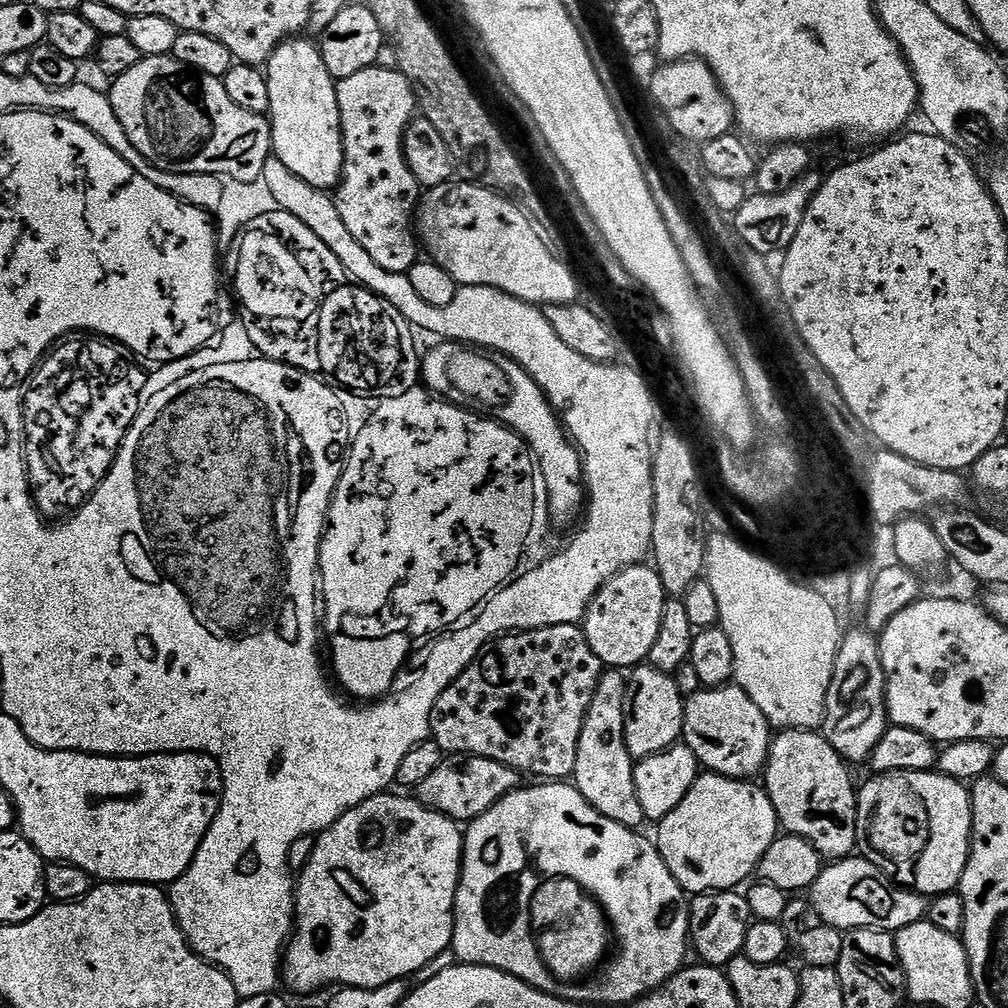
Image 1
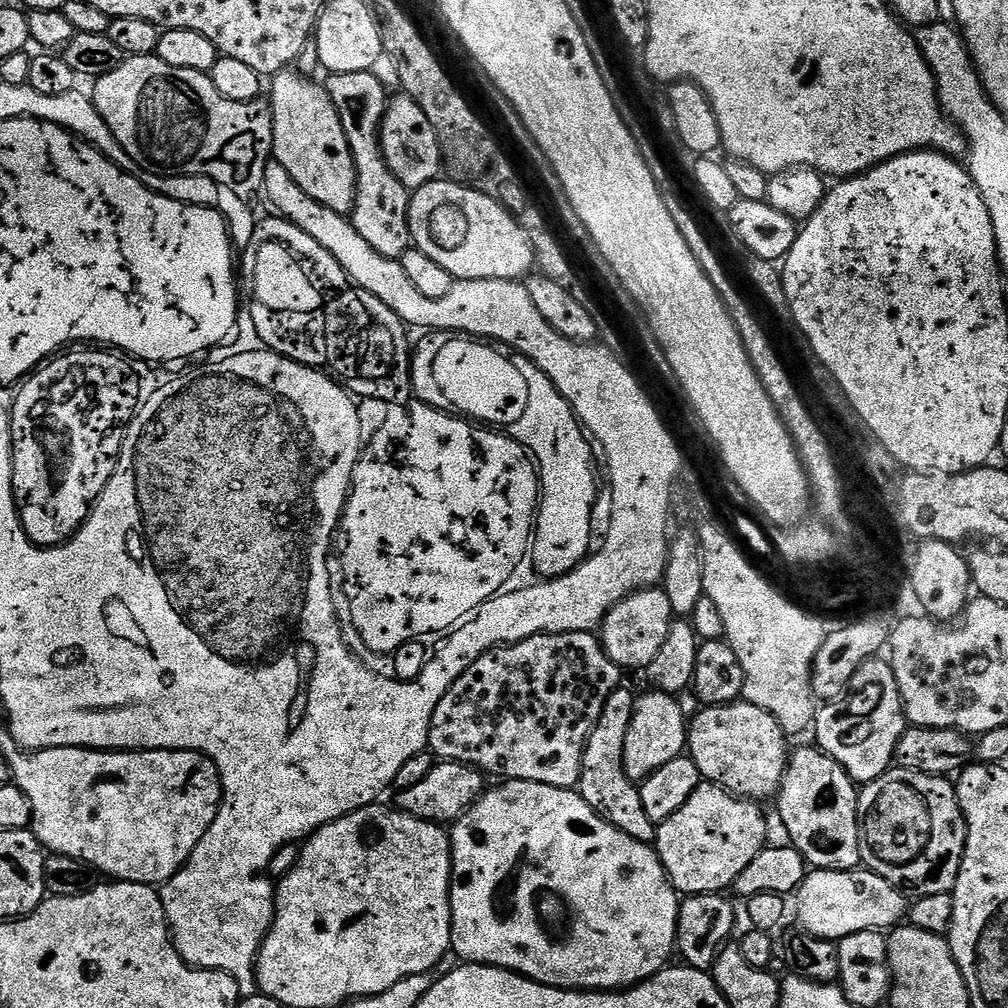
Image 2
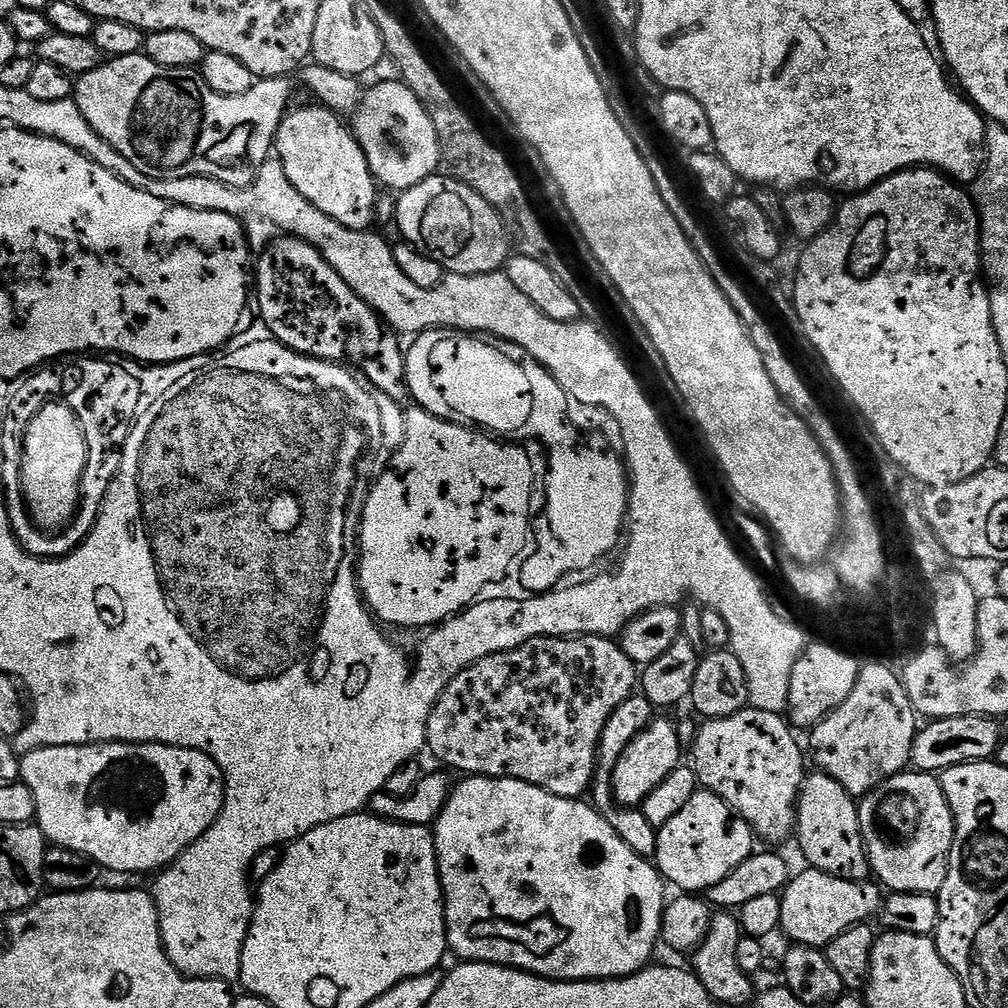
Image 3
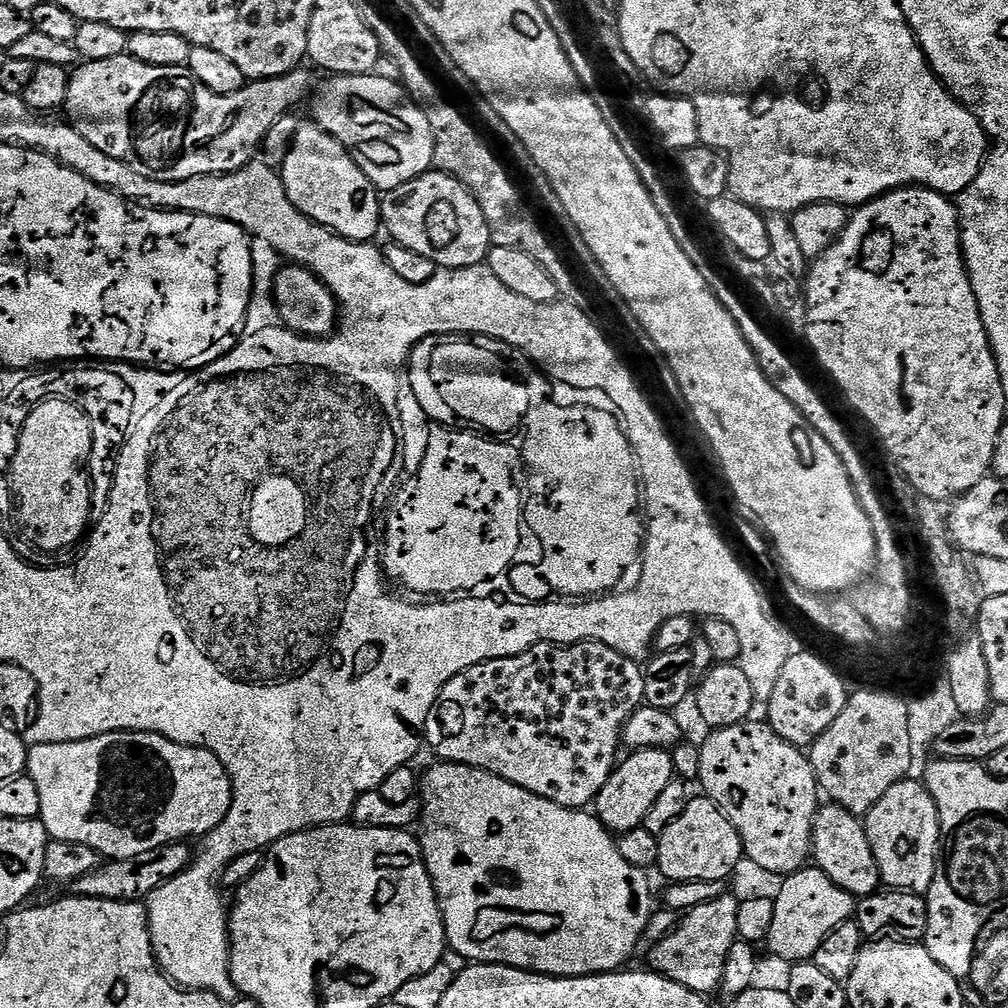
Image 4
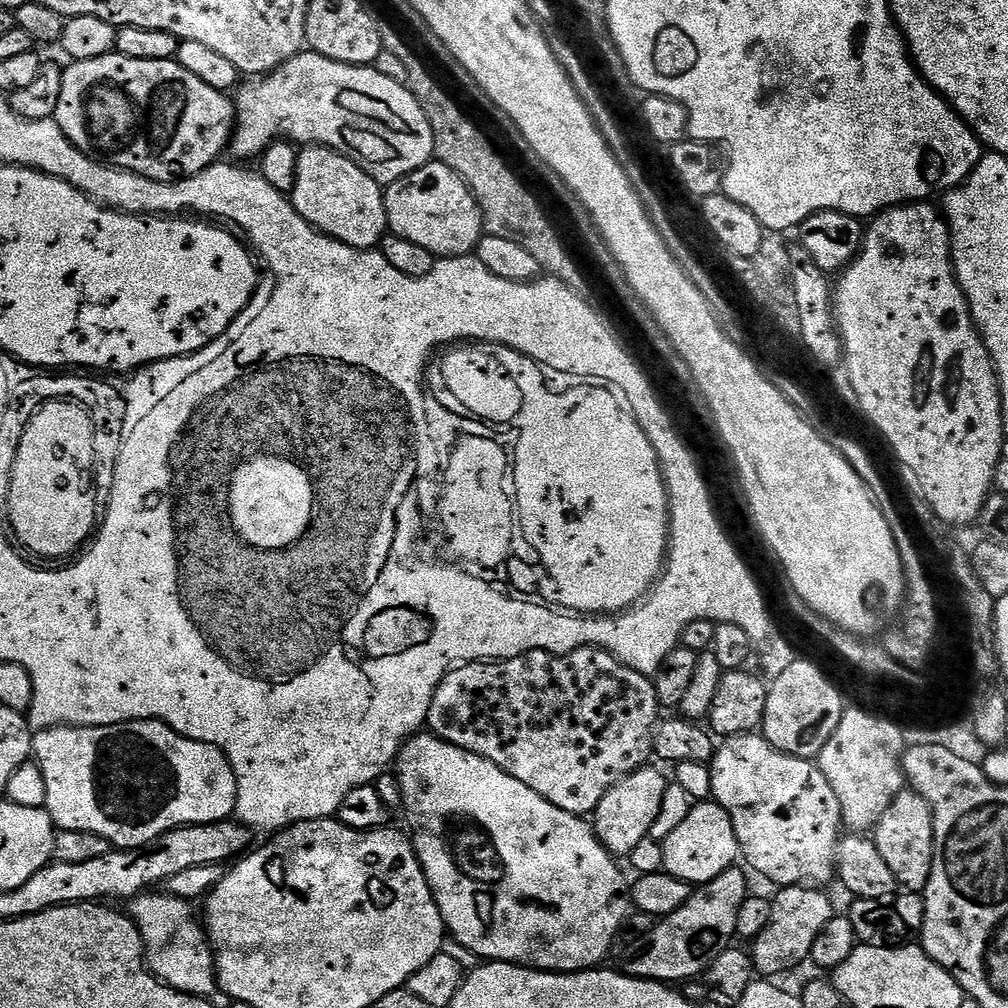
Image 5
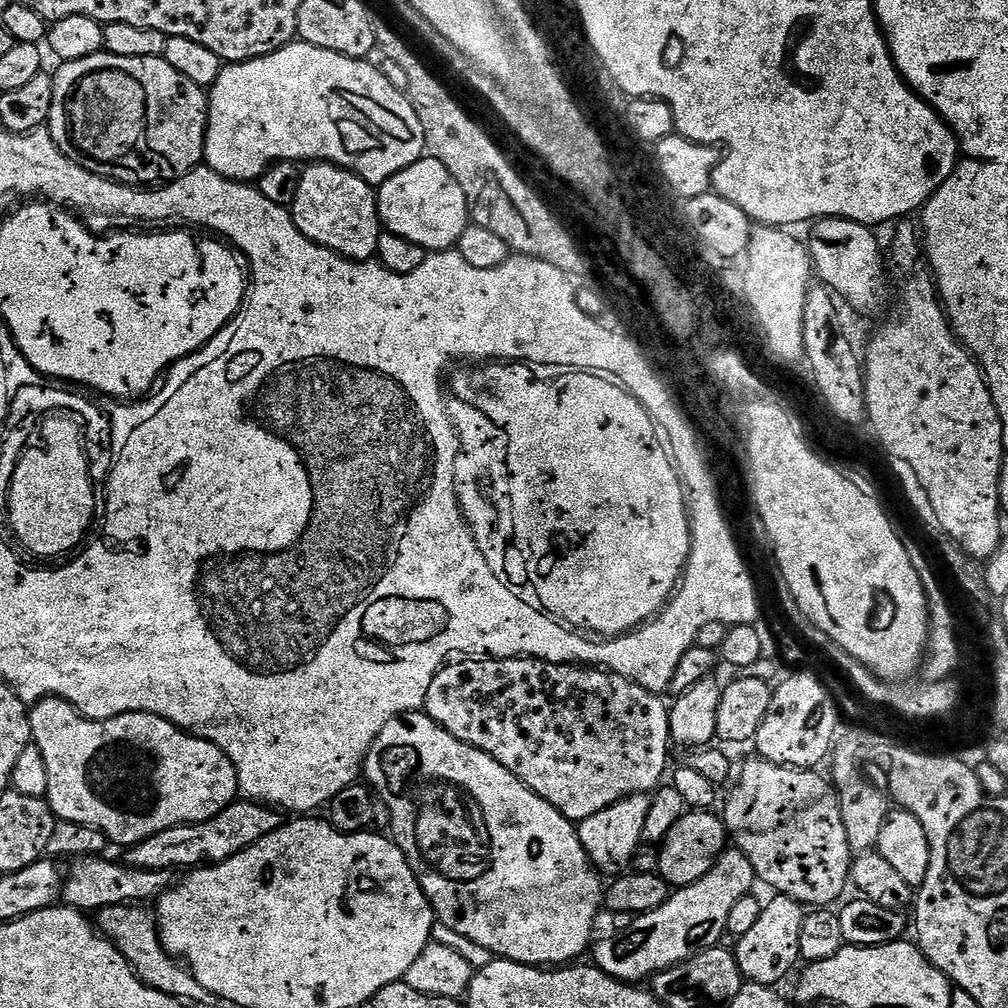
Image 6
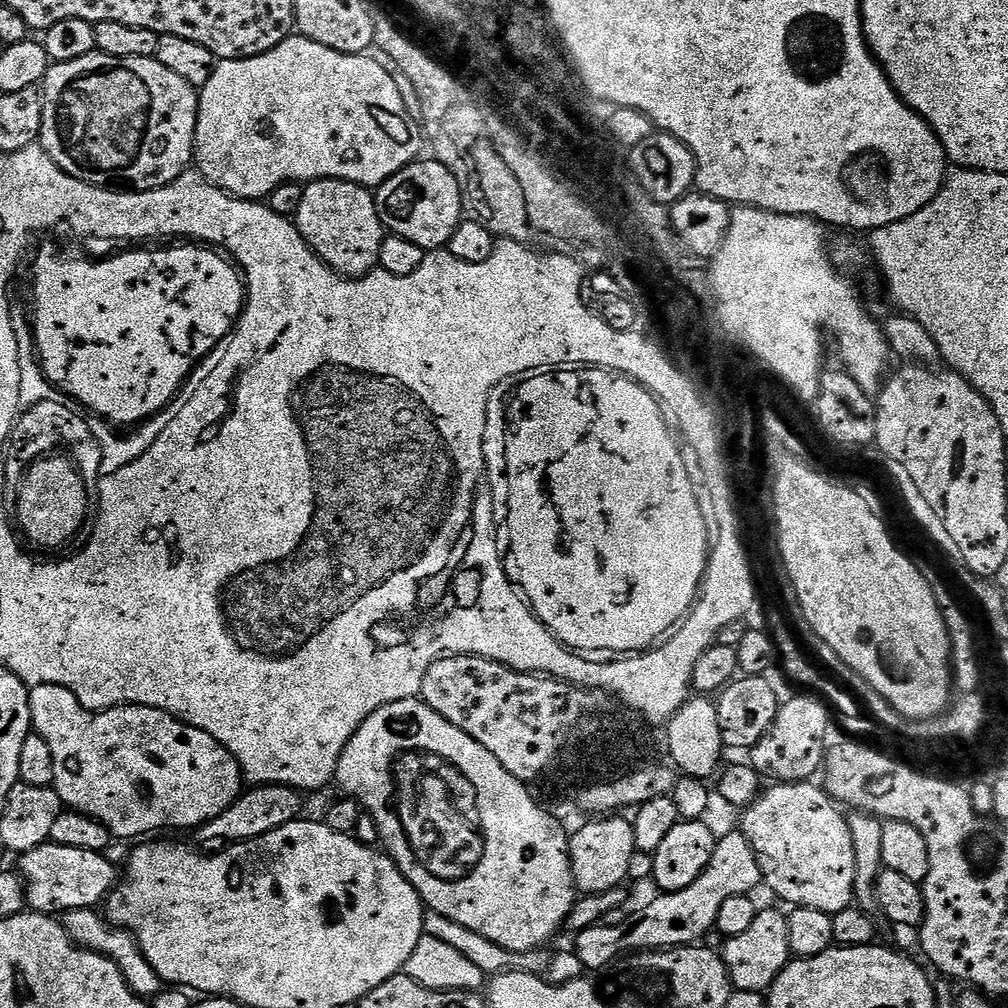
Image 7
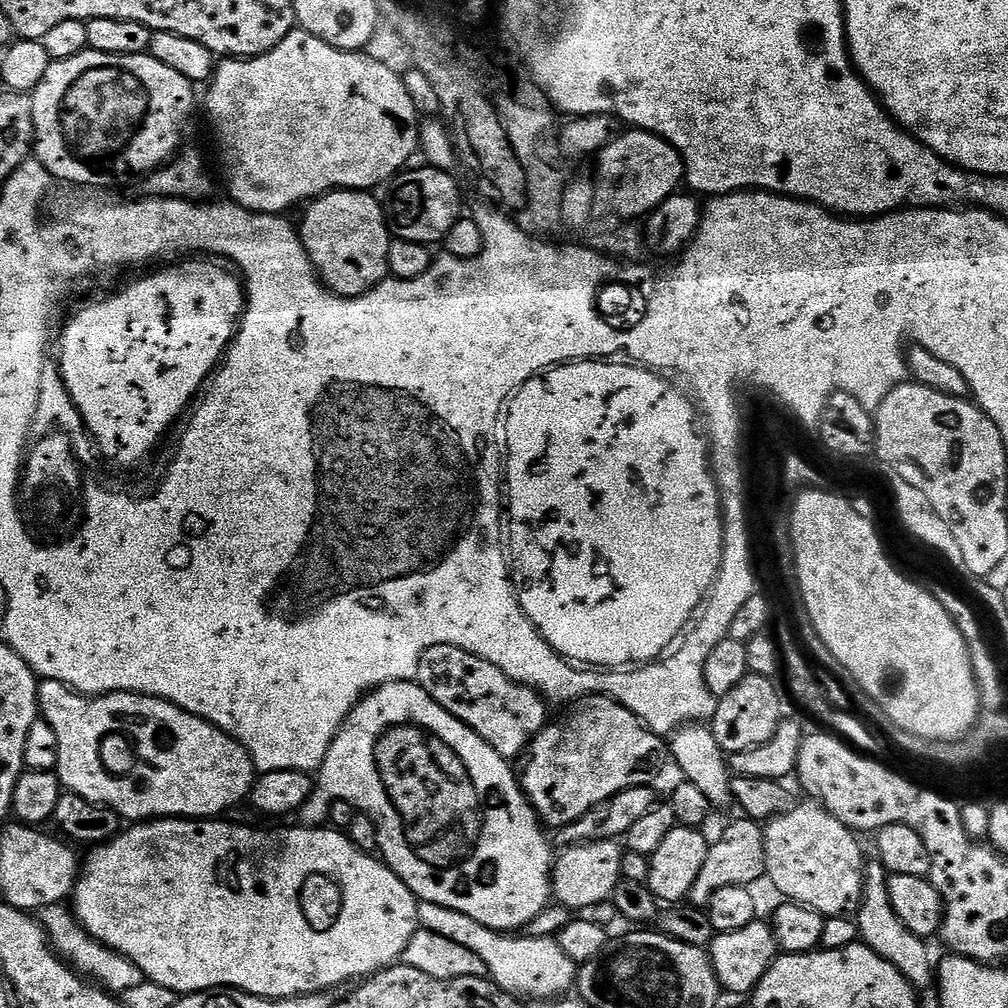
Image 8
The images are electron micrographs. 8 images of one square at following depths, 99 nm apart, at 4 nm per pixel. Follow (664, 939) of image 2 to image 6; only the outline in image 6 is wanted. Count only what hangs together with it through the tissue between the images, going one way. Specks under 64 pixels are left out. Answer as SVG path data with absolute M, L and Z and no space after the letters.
M427 711L407 712L404 716L394 718L386 724L382 730L384 735L384 788L378 793L379 799L388 807L388 819L390 821L390 836L396 841L396 845L402 850L402 854L406 854L406 858L411 860L412 869L418 878L418 882L422 886L422 890L426 894L426 898L430 902L435 919L441 924L450 926L450 930L455 930L457 934L462 934L462 938L470 938L470 942L478 942L478 946L486 946L486 950L490 950L493 957L503 958L505 960L513 960L519 964L531 964L533 966L568 966L576 960L580 955L589 951L590 945L593 943L594 935L597 931L596 920L599 918L602 909L606 904L606 884L601 873L597 872L595 866L590 862L590 858L586 854L586 850L580 841L580 834L577 825L573 821L567 820L560 811L554 806L550 806L550 802L546 802L538 794L531 792L526 785L514 774L510 774L510 770L506 770L506 766L502 766L494 758L490 758L490 754L486 754L482 750L478 750L474 746L470 746L466 742L462 742L458 738L454 738L454 734L450 734L438 722L434 722L428 716Z

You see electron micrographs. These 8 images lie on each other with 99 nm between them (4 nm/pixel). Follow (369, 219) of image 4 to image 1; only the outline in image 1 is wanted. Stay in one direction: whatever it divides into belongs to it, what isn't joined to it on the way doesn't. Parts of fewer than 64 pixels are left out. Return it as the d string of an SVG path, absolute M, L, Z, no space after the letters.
M289 38L279 44L266 65L270 86L267 115L272 126L272 150L286 170L298 174L302 182L332 190L339 185L346 163L344 131L340 125L336 81L326 70L315 43L305 38Z

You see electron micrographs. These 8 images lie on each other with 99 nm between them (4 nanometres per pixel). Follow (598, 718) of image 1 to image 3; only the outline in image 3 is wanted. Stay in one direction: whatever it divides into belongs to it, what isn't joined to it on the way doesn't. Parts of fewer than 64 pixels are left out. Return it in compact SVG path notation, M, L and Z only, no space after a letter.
M634 694L626 698L622 706L618 706L618 710L610 714L610 722L606 722L606 730L602 730L602 738L596 751L596 774L590 789L592 807L598 814L602 814L602 818L606 818L606 822L610 822L610 826L614 826L614 834L618 834L618 838L622 838L622 842L626 842L626 846L630 846L634 854L649 858L655 857L658 850L658 838L656 837L658 830L650 826L650 822L646 822L640 808L622 808L617 804L615 798L612 797L612 775L614 766L618 766L618 758L622 758L622 750L626 750L626 746L630 746L630 742L634 742L634 738L638 738L638 734L642 734L653 719L652 704L642 694Z

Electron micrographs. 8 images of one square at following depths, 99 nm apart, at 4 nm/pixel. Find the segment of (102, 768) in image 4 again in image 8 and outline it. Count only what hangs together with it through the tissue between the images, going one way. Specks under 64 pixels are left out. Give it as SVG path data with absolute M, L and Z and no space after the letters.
M40 680L40 716L49 724L58 742L57 764L54 769L60 777L60 783L71 795L81 796L95 804L113 808L118 815L128 822L147 822L161 818L220 818L227 808L235 806L239 800L249 799L252 785L256 783L257 771L247 750L236 740L230 739L220 728L215 728L210 722L174 706L169 700L159 700L153 696L139 696L133 692L109 692L107 696L89 698L64 684L53 680Z

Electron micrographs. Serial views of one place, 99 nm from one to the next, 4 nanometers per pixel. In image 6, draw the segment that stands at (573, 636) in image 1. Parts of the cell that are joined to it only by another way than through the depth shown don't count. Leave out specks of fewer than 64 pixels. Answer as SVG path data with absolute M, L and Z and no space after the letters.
M517 656L511 660L460 658L455 662L445 663L436 673L434 682L430 682L424 708L431 720L438 722L450 734L454 734L454 738L490 754L490 758L506 766L510 774L518 777L531 792L550 802L550 806L557 808L567 820L579 822L590 818L590 814L598 814L598 810L606 810L606 806L614 806L628 796L655 793L665 783L664 771L668 768L668 744L670 745L669 705L660 700L663 699L657 693L638 686L638 682L622 674L608 672L605 668L587 668L585 664L555 664L545 660L534 660L530 656Z

